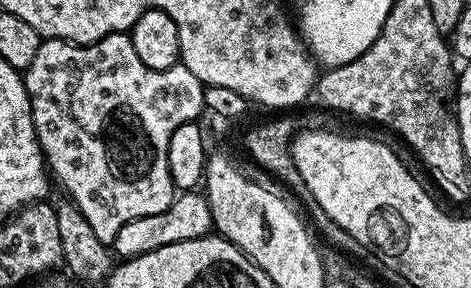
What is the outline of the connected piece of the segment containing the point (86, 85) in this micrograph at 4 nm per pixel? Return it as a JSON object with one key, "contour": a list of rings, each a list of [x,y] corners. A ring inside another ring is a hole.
{"contour":[[[112,33],[103,39],[99,39],[94,45],[74,45],[71,41],[42,40],[39,51],[35,51],[35,59],[31,59],[29,68],[24,70],[25,90],[31,103],[31,115],[35,123],[37,141],[41,145],[41,151],[45,154],[47,169],[50,174],[66,189],[68,200],[83,211],[87,223],[95,230],[95,235],[106,243],[111,243],[115,235],[119,235],[119,227],[123,223],[131,223],[131,219],[139,219],[143,215],[159,215],[159,211],[167,211],[171,207],[175,190],[171,179],[171,167],[167,161],[167,147],[171,143],[171,135],[175,127],[179,127],[188,121],[197,121],[200,113],[205,109],[205,86],[191,71],[180,63],[172,65],[170,69],[152,69],[139,59],[135,52],[133,39],[129,33]]]}

